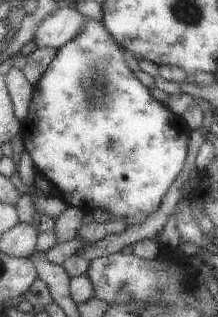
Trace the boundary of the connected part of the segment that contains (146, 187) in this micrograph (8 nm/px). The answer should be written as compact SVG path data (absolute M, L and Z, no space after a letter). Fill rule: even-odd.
M90 19L86 30L82 34L78 34L70 44L58 50L55 59L36 85L36 96L32 106L23 115L22 130L24 130L25 134L21 137L21 147L26 148L30 152L35 166L38 166L38 169L41 171L41 175L51 180L58 189L59 195L70 205L78 206L86 212L96 210L96 208L106 208L106 210L112 210L112 216L114 216L115 221L128 220L130 224L134 225L144 222L160 206L160 202L164 200L164 196L166 196L166 192L172 186L172 182L182 172L184 160L186 160L186 154L188 154L190 128L182 120L181 116L174 115L168 108L164 108L158 100L152 98L148 88L142 86L142 82L136 78L134 70L128 64L131 55L120 45L109 32L104 22Z

